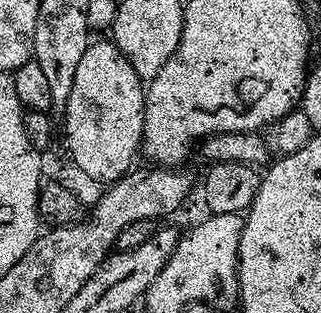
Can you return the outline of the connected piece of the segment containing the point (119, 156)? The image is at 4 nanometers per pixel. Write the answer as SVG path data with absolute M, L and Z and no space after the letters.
M113 40L96 41L87 44L84 55L80 55L76 77L72 79L72 93L68 95L68 103L64 110L66 145L70 148L69 160L84 175L99 183L117 183L130 172L135 164L134 156L139 156L142 147L142 128L146 114L144 81L136 75L132 63L115 47Z

